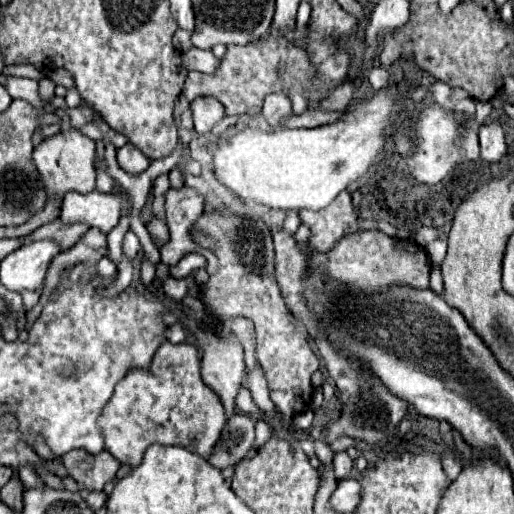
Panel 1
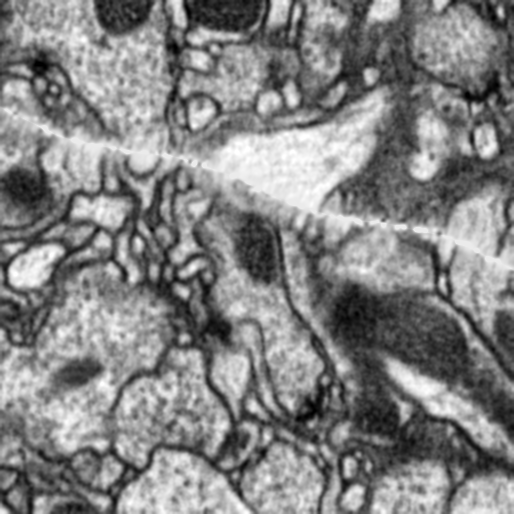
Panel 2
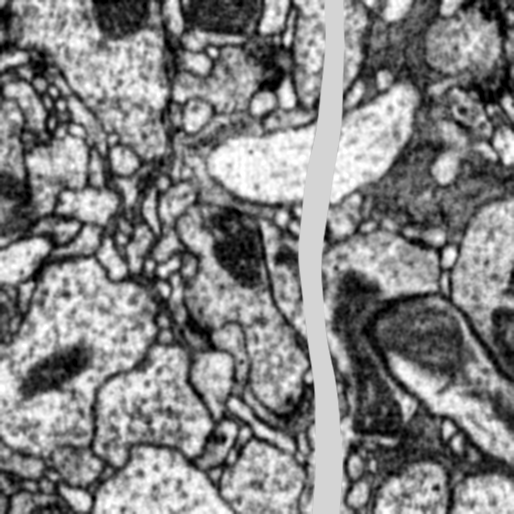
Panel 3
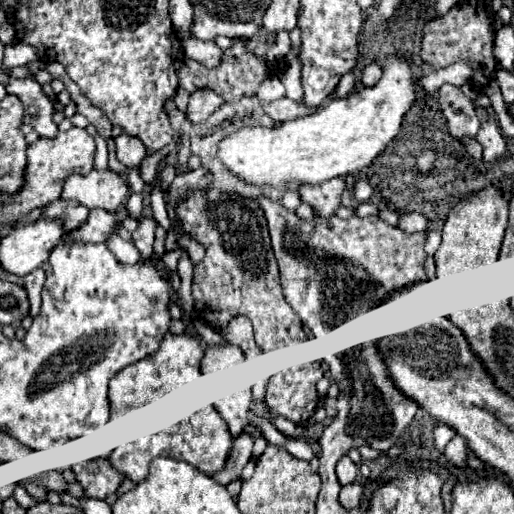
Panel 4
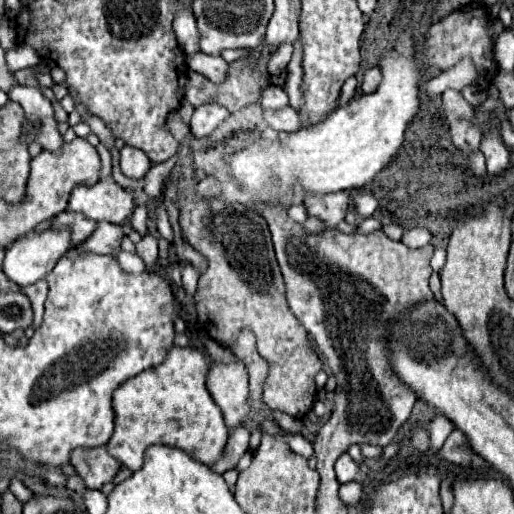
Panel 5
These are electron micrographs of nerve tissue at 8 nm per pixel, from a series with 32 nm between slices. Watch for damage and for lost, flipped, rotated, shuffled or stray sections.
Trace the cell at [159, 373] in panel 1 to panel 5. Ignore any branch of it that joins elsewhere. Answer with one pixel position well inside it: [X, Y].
[169, 405]

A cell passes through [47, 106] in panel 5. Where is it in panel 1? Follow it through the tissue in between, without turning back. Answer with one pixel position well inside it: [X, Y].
[20, 88]

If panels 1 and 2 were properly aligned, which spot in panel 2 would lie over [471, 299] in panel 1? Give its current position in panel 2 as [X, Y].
[477, 301]

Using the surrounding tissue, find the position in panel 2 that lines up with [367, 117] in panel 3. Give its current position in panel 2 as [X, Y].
[350, 115]

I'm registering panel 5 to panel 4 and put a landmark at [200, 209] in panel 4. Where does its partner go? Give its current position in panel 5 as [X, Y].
[204, 221]

